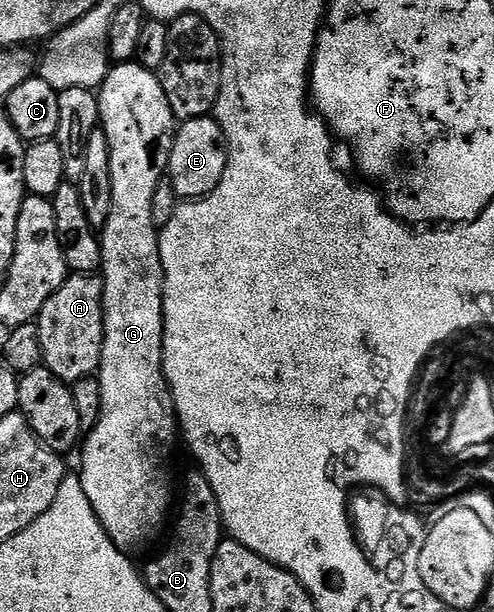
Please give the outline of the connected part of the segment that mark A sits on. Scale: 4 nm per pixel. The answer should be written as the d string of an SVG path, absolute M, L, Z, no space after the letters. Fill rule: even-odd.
M70 273L55 296L43 304L35 325L39 332L41 361L59 380L75 383L100 371L105 339L105 284L92 274Z

